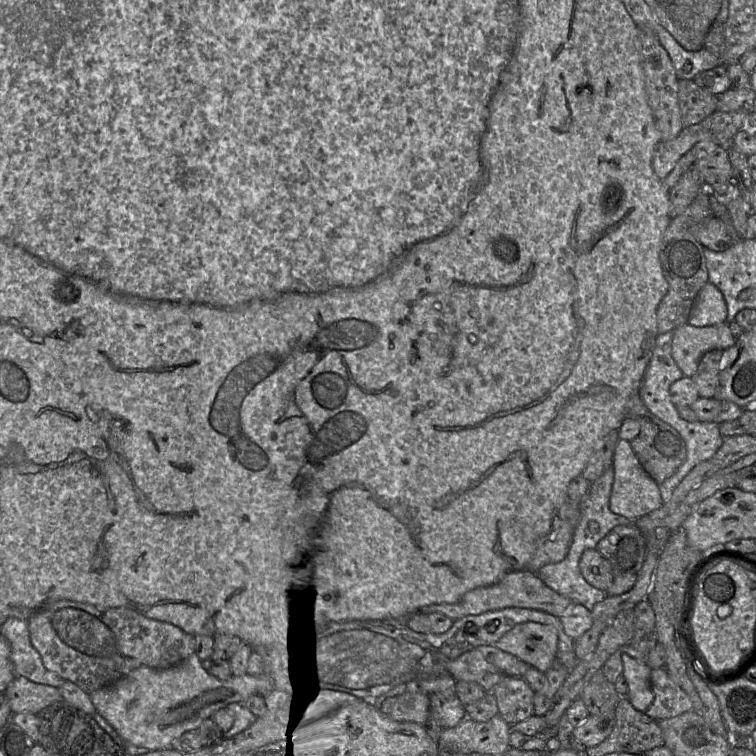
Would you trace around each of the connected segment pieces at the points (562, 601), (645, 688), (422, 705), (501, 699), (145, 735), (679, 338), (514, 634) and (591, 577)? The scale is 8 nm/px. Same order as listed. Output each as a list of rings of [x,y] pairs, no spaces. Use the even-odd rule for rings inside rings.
[[[520,570],[507,573],[495,584],[466,592],[456,603],[432,604],[421,608],[416,613],[428,614],[440,612],[452,620],[458,620],[469,615],[478,615],[509,607],[519,607],[540,610],[553,616],[561,617],[571,604],[574,603],[546,586],[537,574],[527,570]]]
[[[626,653],[622,654],[621,661],[621,677],[627,686],[625,700],[634,710],[646,712],[654,699],[650,682],[652,669]]]
[[[408,687],[401,694],[385,698],[379,705],[379,710],[393,720],[426,726],[429,719],[429,698],[425,692],[415,688]]]
[[[505,677],[487,694],[497,706],[497,716],[509,727],[532,716],[534,693],[520,678]]]
[[[194,639],[194,651],[184,661],[164,669],[151,668],[145,665],[139,666],[137,668],[134,668],[125,676],[121,677],[115,682],[106,685],[104,687],[101,687],[99,689],[96,689],[91,693],[87,693],[87,694],[90,698],[91,703],[94,705],[96,711],[105,719],[105,721],[107,721],[107,723],[109,723],[117,731],[121,740],[124,740],[125,742],[129,742],[130,744],[134,744],[134,746],[137,746],[139,748],[143,748],[147,750],[157,750],[157,749],[163,749],[169,747],[170,744],[172,744],[173,740],[177,739],[184,732],[199,727],[199,725],[202,723],[204,719],[212,717],[220,708],[226,707],[233,703],[245,701],[246,699],[248,699],[253,695],[268,694],[274,689],[274,684],[268,676],[252,676],[247,674],[241,676],[235,676],[232,675],[231,673],[231,676],[228,679],[221,680],[218,677],[212,675],[206,669],[206,664],[207,663],[203,663],[203,661],[201,661],[195,654],[195,639]]]
[[[693,321],[679,323],[672,336],[673,355],[686,373],[696,372],[707,351],[732,347],[736,342],[727,321]]]
[[[526,622],[515,625],[492,646],[528,671],[542,675],[557,661],[558,635],[551,625]]]
[[[587,549],[582,553],[579,568],[590,585],[602,591],[610,588],[613,581],[611,564],[597,549]]]

